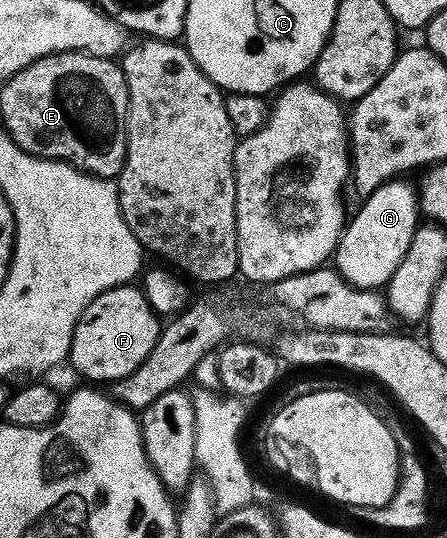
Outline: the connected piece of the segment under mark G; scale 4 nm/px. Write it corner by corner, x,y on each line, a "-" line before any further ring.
405,180
384,182
375,192
371,192
371,196
360,203
361,207
358,208
357,215
354,218
352,215
348,219
345,229
341,231
341,239
338,240
335,251
335,269
360,290
377,290
391,280
395,268
399,268
399,264
411,244
413,233
418,228
418,191
415,189
414,183
412,186
409,182
401,181

